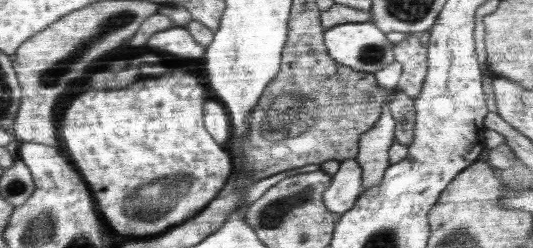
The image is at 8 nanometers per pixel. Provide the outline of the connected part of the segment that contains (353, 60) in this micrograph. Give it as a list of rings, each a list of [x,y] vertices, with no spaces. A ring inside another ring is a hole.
[[[348,22],[332,26],[324,32],[324,45],[329,56],[344,66],[360,72],[378,72],[388,64],[394,63],[393,44],[386,37],[386,33],[376,28],[375,23]]]

